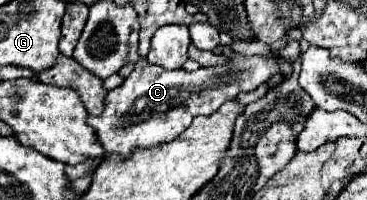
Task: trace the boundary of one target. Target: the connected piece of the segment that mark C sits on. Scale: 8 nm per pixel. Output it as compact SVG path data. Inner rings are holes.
M287 40L287 44L265 56L231 56L225 64L215 64L209 68L199 68L195 72L165 70L153 66L141 56L135 64L135 70L125 78L125 82L107 94L105 110L101 116L89 116L87 124L97 130L99 142L105 148L105 154L127 156L133 148L151 148L163 142L173 140L183 130L189 128L195 116L211 116L227 100L237 98L241 92L251 92L261 84L269 82L275 74L283 74L279 60L293 64L301 56L297 40Z

